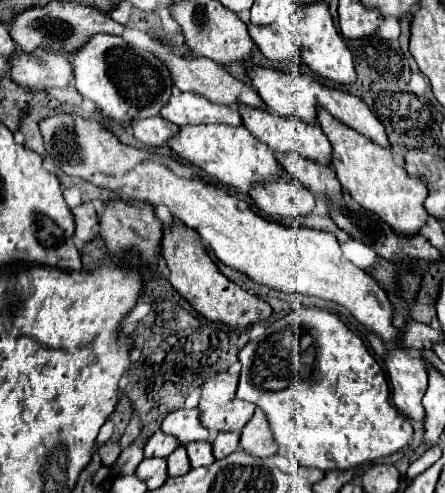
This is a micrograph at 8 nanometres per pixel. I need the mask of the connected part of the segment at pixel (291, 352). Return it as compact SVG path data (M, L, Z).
M295 309L287 317L277 319L261 337L249 341L239 351L239 361L243 367L237 399L263 409L277 443L277 455L287 457L293 465L347 471L405 449L413 437L411 421L389 401L381 365L371 357L361 337L325 309Z

